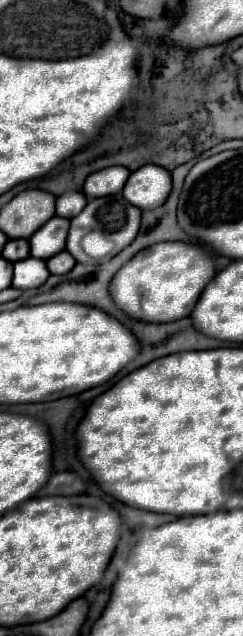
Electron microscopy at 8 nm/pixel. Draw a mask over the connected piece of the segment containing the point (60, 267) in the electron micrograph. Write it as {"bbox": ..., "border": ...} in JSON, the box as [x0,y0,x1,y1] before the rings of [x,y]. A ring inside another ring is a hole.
{"bbox":[47,251,75,275],"border":[[[61,251],[59,255],[53,255],[53,259],[47,261],[51,275],[67,275],[73,269],[73,265],[75,265],[75,259],[67,251]]]}

